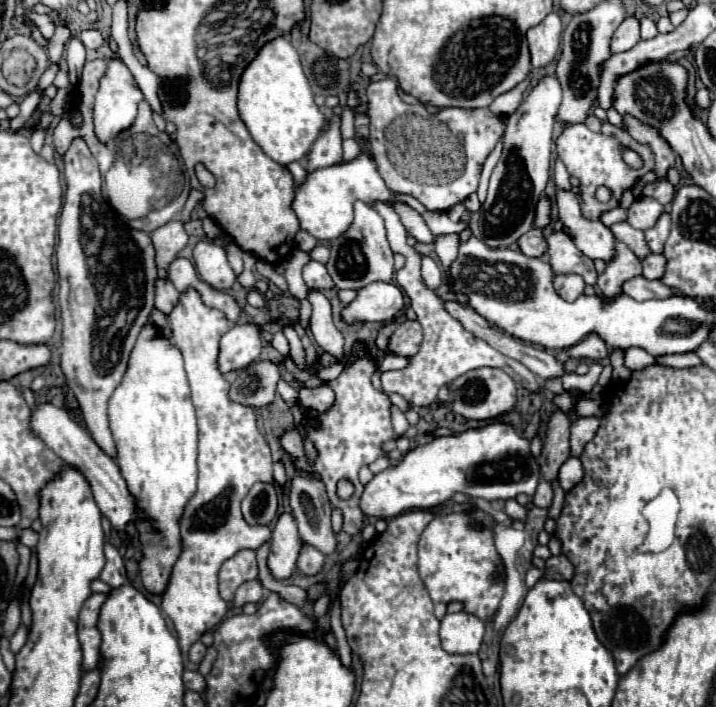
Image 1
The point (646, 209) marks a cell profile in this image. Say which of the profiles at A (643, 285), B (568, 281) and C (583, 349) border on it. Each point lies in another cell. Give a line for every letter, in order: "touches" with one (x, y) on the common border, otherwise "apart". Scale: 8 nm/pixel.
A: apart
B: apart
C: apart

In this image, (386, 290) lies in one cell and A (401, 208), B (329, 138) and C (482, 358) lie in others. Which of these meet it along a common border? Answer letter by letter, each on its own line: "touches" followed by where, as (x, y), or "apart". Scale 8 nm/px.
A: apart
B: apart
C: touches (402, 291)

